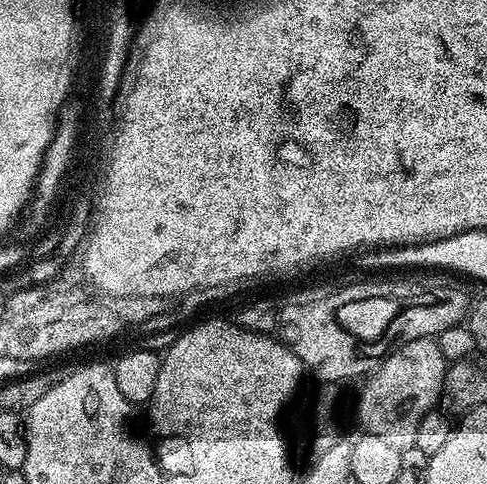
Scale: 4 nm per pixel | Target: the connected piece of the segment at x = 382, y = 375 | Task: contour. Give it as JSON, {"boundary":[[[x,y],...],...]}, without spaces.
{"boundary":[[[431,338],[408,342],[390,354],[368,375],[369,383],[362,388],[357,398],[357,422],[361,425],[360,429],[395,444],[401,451],[416,447],[419,420],[438,405],[446,369],[447,359]]]}

